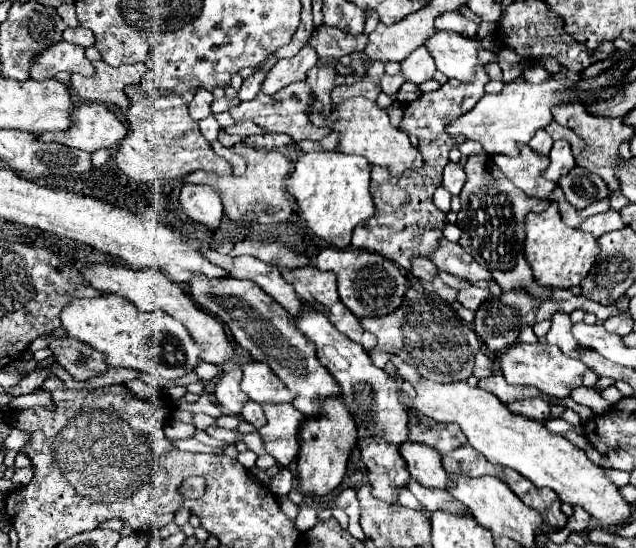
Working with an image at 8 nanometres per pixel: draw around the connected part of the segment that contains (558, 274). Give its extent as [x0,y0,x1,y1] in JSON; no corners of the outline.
[525,203,599,289]

